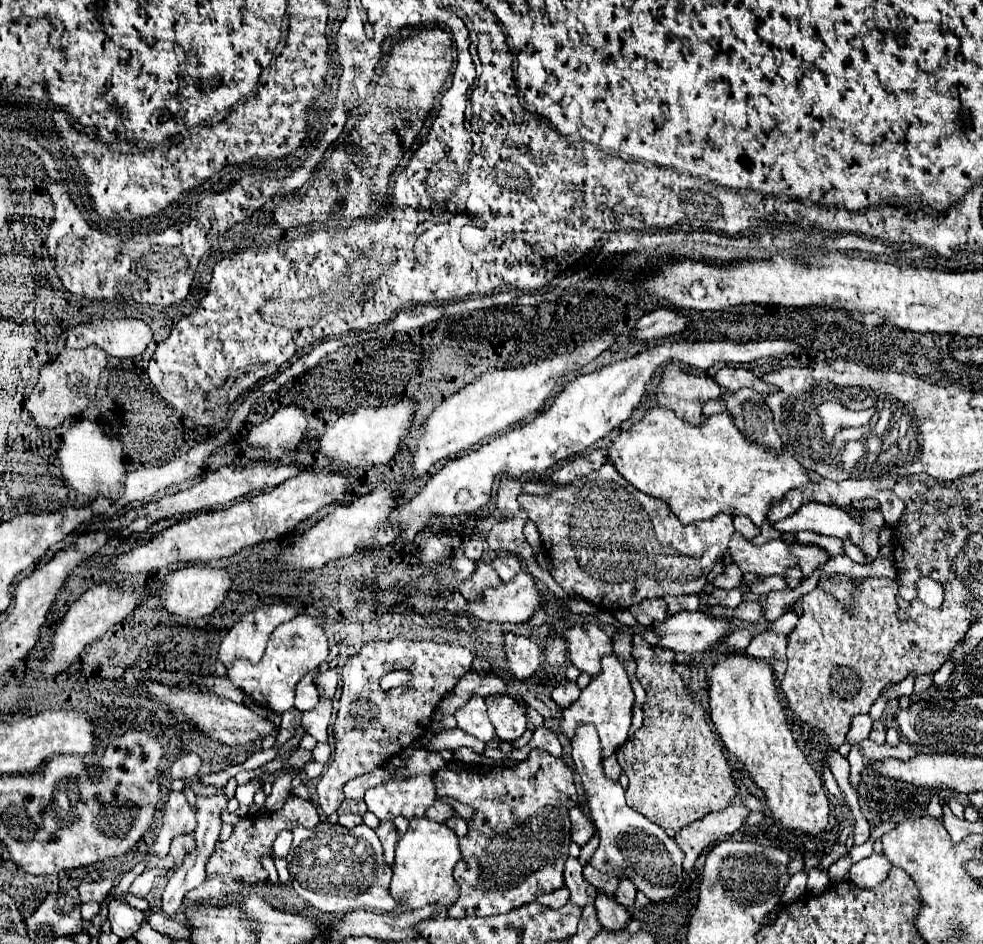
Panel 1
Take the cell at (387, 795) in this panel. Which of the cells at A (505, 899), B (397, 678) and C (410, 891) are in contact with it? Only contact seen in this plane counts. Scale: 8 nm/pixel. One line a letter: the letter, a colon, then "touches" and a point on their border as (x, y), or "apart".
A: touches (434, 787)
B: apart
C: touches (417, 816)

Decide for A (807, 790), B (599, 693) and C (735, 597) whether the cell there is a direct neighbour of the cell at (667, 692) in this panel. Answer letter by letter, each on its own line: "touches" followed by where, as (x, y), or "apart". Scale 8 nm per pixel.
A: touches (711, 723)
B: touches (622, 744)
C: apart

